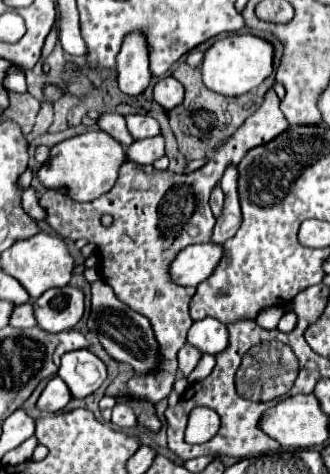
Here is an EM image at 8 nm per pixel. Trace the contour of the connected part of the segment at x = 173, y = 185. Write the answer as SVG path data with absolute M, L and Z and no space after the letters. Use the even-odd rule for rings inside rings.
M270 88L262 106L228 140L220 142L212 150L208 162L196 172L172 174L168 170L160 172L154 166L124 162L116 186L112 186L108 194L102 194L88 204L74 202L66 192L58 190L48 190L38 200L46 210L46 222L60 236L70 240L86 238L90 244L96 244L96 254L100 258L98 272L102 274L104 282L112 286L118 300L144 314L152 324L156 342L160 346L160 362L152 372L136 374L128 381L127 392L132 398L146 398L156 404L172 392L178 370L176 352L186 344L186 332L192 326L188 302L196 288L172 284L168 276L168 264L188 244L204 244L210 240L216 218L208 206L208 198L210 190L220 182L224 170L232 164L238 164L250 148L270 142L288 128L288 120L280 112L278 104L280 100L274 88ZM104 214L114 218L110 226L100 222Z

